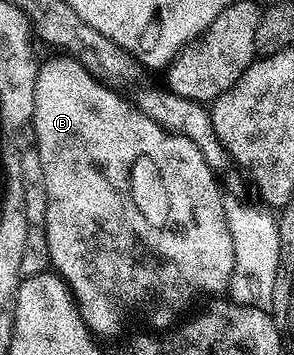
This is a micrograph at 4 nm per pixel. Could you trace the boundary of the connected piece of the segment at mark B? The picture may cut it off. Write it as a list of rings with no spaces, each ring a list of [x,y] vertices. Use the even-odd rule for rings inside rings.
[[[58,58],[62,60],[50,60],[41,65],[38,69],[38,77],[36,78],[36,94],[34,95],[34,119],[32,121],[32,129],[34,128],[34,136],[36,147],[40,154],[40,166],[44,169],[44,194],[46,195],[46,237],[48,238],[48,254],[50,255],[50,268],[57,275],[62,277],[67,288],[70,290],[71,296],[74,298],[74,303],[78,305],[78,313],[84,318],[87,328],[95,337],[114,336],[126,324],[126,319],[133,312],[138,312],[141,308],[182,308],[185,304],[193,302],[197,296],[210,296],[209,298],[217,297],[219,294],[225,293],[230,287],[230,279],[232,278],[232,270],[234,269],[234,251],[232,250],[232,234],[228,234],[228,222],[226,221],[226,211],[224,210],[224,202],[222,201],[224,189],[218,185],[218,180],[214,177],[211,161],[206,159],[206,155],[194,145],[187,136],[181,136],[179,132],[169,132],[167,128],[162,128],[152,118],[148,118],[140,109],[137,103],[125,100],[122,96],[117,96],[113,92],[113,87],[107,86],[98,77],[87,72],[84,66],[80,66],[80,62],[69,58]]]

